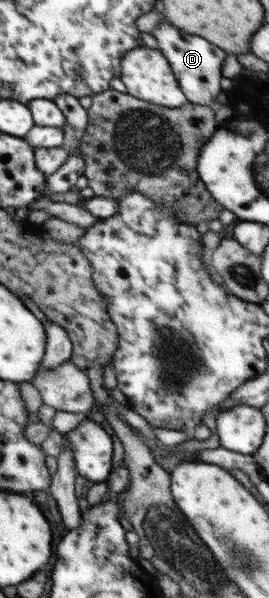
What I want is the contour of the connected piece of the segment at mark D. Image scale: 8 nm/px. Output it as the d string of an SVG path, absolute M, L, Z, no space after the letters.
M164 20L156 26L156 29L151 34L158 41L160 52L164 55L164 58L168 59L179 87L189 100L189 103L215 110L217 106L216 98L221 91L220 80L223 77L220 66L222 66L222 62L226 58L226 52L220 50L214 44L208 44L204 38L190 36L190 34L184 34L184 32L172 28Z

